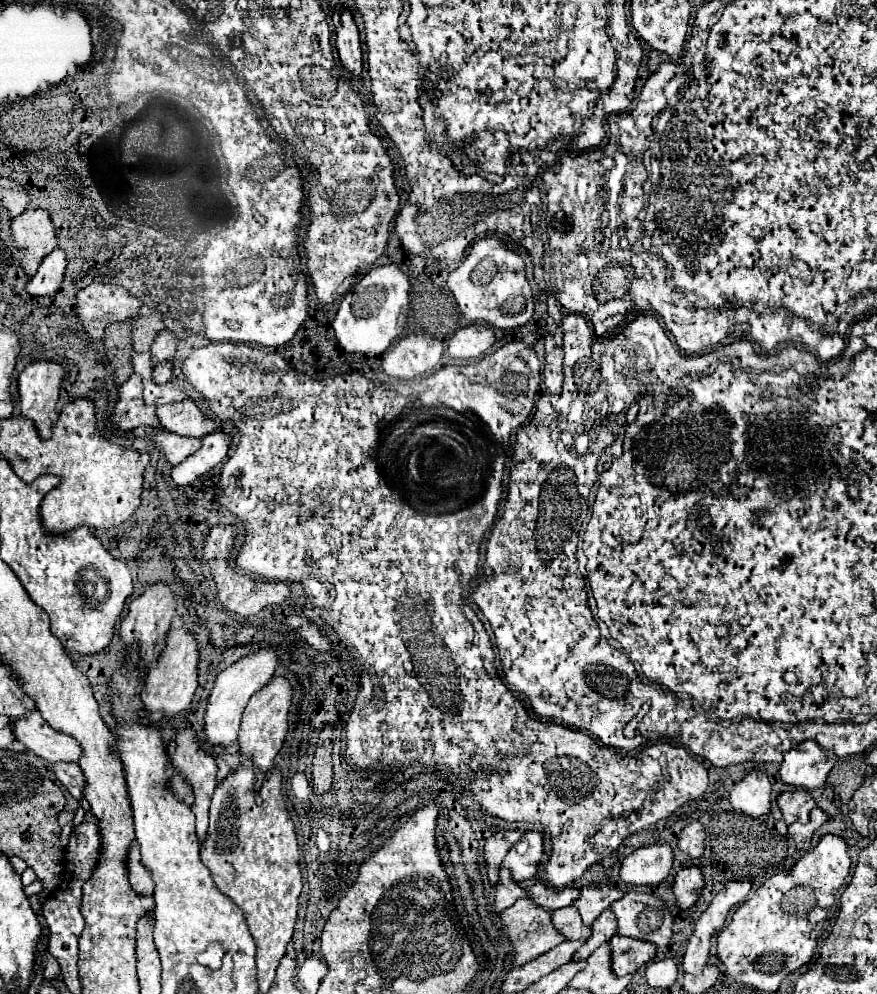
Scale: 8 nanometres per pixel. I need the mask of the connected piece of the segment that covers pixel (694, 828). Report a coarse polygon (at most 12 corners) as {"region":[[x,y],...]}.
{"region":[[698,821],[686,825],[678,849],[700,857],[706,833]]}

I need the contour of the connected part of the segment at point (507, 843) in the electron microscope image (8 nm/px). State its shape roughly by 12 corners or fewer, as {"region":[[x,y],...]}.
{"region":[[508,829],[486,839],[484,863],[492,885],[498,865],[520,839],[522,829]]}

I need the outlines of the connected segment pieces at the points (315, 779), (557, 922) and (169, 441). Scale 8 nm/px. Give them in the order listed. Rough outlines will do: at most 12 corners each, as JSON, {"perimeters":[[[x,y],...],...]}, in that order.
{"perimeters":[[[314,761],[312,791],[322,795],[332,785],[328,761]],[[574,907],[552,913],[552,925],[568,939],[590,937]],[[168,431],[154,439],[170,465],[200,449],[200,439],[184,439]]]}

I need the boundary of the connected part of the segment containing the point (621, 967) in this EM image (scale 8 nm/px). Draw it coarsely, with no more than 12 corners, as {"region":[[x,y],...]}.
{"region":[[614,935],[610,969],[636,973],[656,955],[644,941]]}

